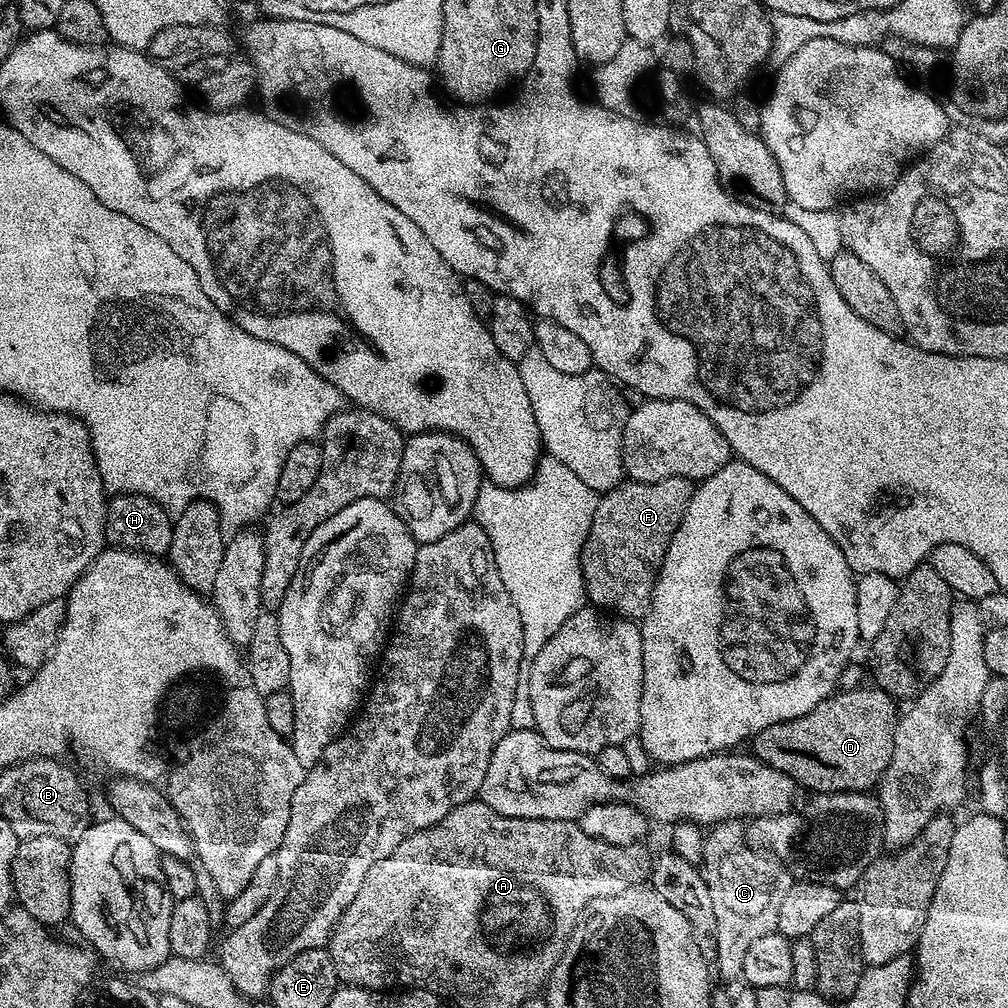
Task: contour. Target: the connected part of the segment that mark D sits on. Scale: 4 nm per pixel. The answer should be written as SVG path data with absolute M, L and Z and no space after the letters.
M875 686L837 691L814 710L762 730L750 741L751 755L774 770L782 770L812 794L863 792L880 783L894 754L897 701Z

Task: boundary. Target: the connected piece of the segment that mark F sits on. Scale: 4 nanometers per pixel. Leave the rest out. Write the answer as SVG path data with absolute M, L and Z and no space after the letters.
M681 476L662 478L658 482L625 479L617 488L611 488L597 499L594 522L590 522L590 534L580 552L584 594L589 605L599 606L626 620L643 621L649 606L652 605L656 575L660 572L664 555L670 546L670 538L674 530L678 530L686 514L686 506L690 502L693 491L693 481Z

